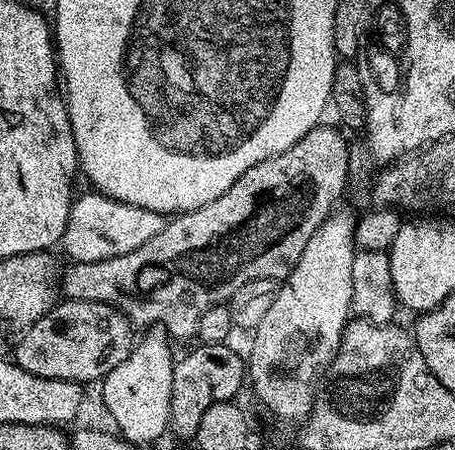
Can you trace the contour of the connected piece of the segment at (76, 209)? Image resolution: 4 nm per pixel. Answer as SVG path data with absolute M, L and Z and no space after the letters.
M79 193L70 203L68 222L60 243L61 249L66 249L67 256L74 262L95 262L108 260L112 256L124 256L124 252L140 248L140 244L152 240L156 232L166 227L167 219L161 214L118 202L106 194L89 193Z

